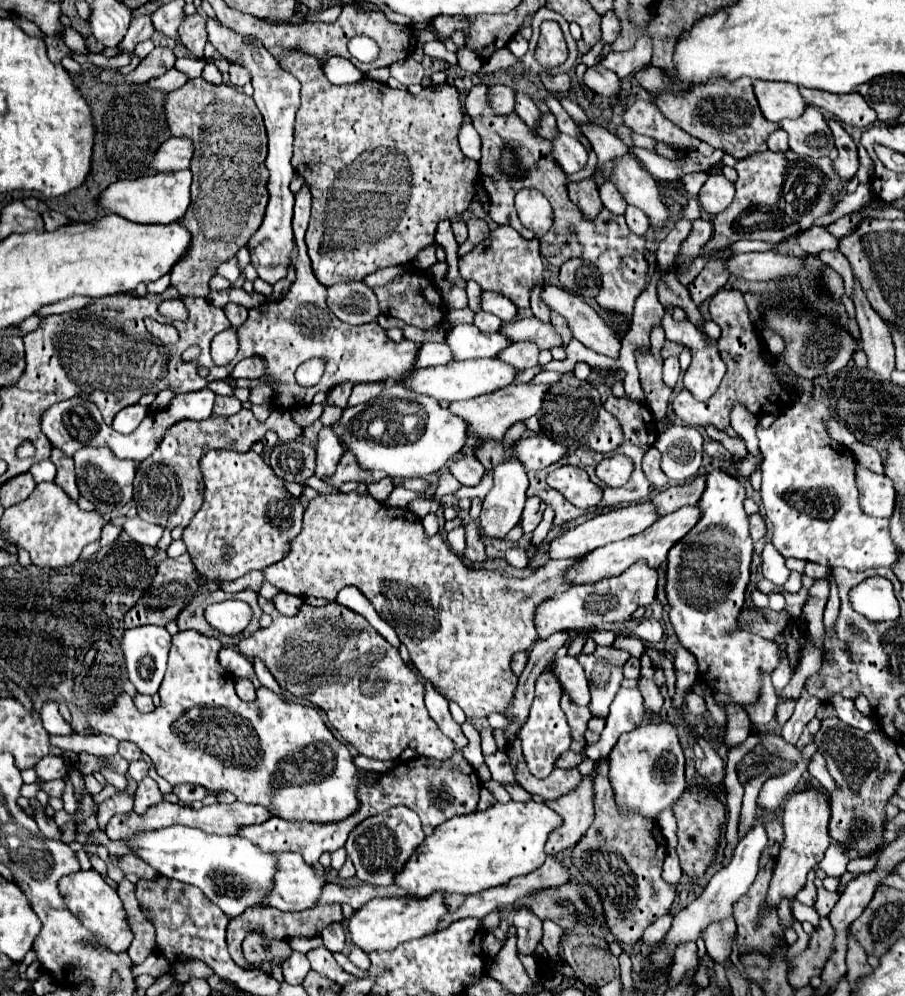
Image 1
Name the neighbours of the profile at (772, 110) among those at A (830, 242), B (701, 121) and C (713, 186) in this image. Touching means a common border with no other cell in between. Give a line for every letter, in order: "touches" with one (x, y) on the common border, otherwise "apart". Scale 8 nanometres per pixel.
A: apart
B: touches (759, 107)
C: apart

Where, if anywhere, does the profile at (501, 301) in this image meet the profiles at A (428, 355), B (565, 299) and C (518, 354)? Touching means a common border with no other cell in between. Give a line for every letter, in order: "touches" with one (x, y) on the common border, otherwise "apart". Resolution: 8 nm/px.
A: apart
B: apart
C: apart

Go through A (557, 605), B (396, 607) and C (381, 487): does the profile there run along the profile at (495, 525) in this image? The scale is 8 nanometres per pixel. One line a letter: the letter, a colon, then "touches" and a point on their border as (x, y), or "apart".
A: apart
B: apart
C: apart

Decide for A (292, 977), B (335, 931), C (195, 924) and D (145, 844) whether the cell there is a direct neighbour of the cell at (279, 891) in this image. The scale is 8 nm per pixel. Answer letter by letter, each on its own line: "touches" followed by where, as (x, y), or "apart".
A: apart
B: apart
C: apart
D: touches (273, 879)

